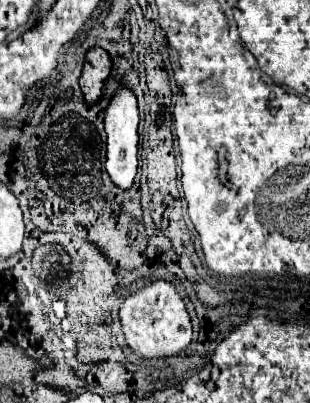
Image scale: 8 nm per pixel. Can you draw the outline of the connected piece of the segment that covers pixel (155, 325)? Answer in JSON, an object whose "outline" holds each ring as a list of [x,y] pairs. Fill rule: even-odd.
{"outline":[[[154,281],[148,287],[128,295],[120,305],[120,321],[126,335],[126,343],[144,359],[160,359],[184,351],[192,341],[192,325],[186,305],[178,289],[170,281]]]}

